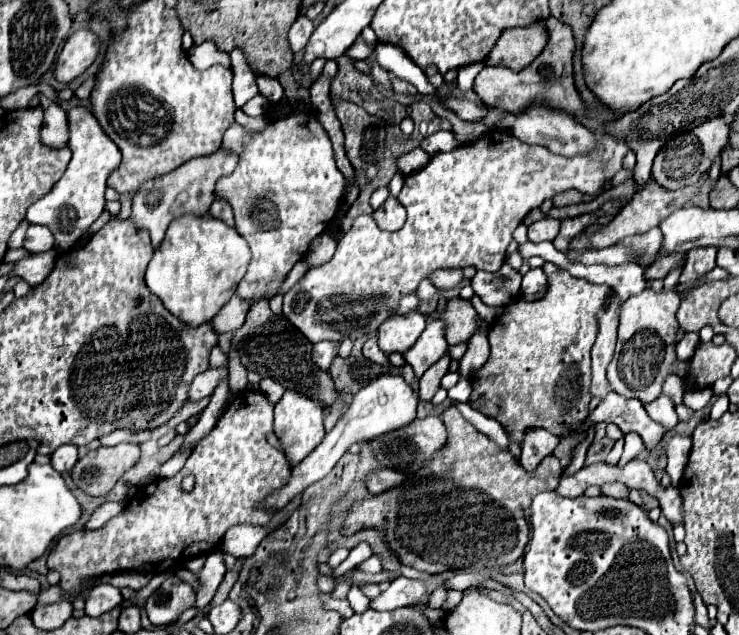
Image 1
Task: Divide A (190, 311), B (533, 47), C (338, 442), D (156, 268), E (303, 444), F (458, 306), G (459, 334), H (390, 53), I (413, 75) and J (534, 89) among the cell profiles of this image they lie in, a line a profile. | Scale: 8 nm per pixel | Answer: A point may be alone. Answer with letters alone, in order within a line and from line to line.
A D
B
C
E
F G
H I
J

